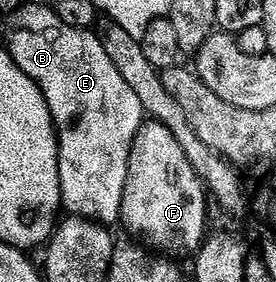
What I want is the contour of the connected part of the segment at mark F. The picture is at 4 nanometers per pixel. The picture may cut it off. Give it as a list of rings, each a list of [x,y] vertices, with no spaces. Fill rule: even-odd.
[[[148,121],[141,131],[139,128],[135,132],[128,178],[132,183],[126,181],[119,230],[128,233],[128,219],[132,219],[136,237],[145,239],[143,242],[149,248],[172,257],[198,252],[206,238],[204,226],[210,223],[210,203],[204,200],[206,184],[166,125]],[[136,167],[140,167],[140,171],[136,171]],[[136,179],[140,179],[140,187],[136,187]]]

